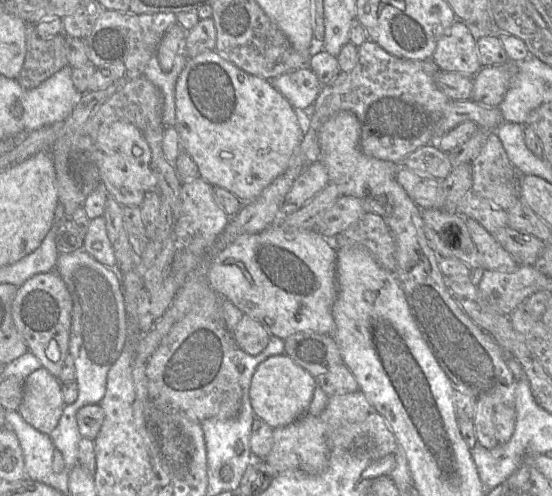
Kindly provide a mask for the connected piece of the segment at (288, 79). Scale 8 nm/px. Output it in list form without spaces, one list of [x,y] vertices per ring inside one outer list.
[[[308,66],[284,73],[271,82],[294,109],[301,110],[314,104],[323,87]]]

